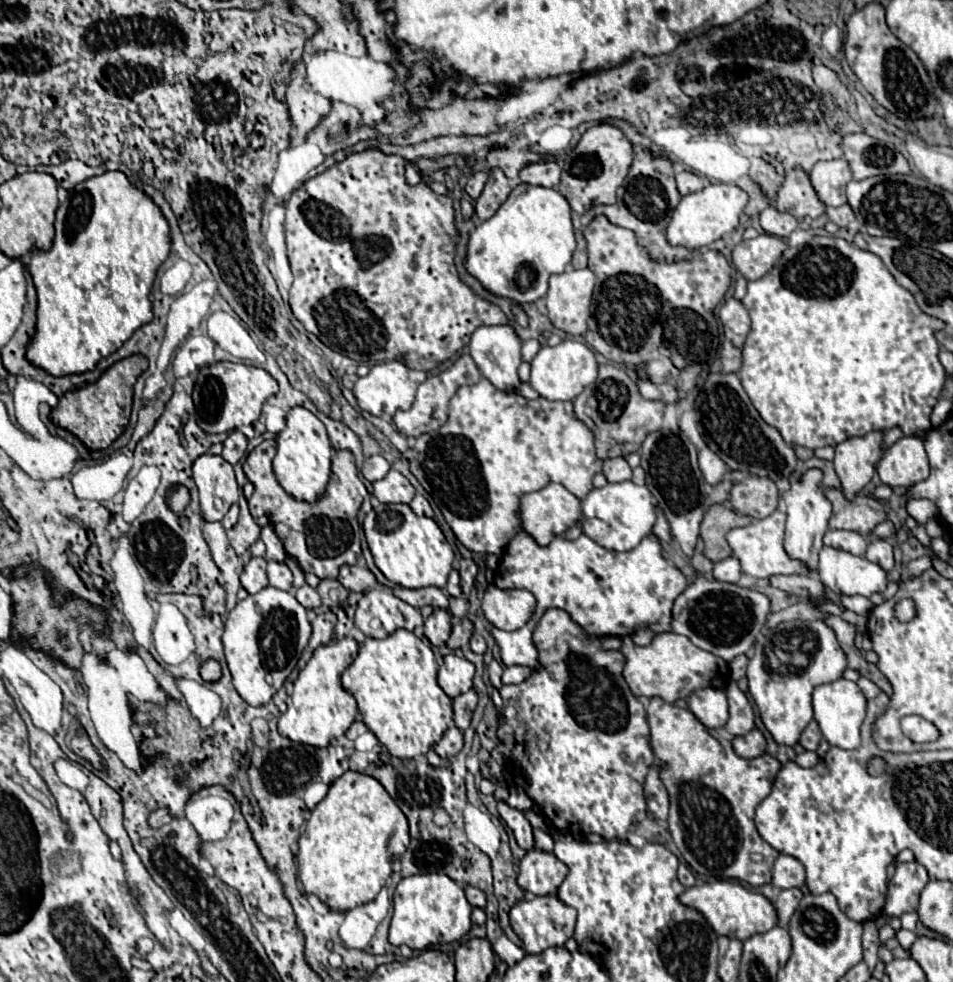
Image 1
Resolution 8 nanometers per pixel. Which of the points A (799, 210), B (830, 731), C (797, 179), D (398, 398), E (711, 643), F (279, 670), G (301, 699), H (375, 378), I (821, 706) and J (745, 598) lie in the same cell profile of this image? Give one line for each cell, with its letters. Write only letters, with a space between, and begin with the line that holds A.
A C
B I
D H
E J
F
G

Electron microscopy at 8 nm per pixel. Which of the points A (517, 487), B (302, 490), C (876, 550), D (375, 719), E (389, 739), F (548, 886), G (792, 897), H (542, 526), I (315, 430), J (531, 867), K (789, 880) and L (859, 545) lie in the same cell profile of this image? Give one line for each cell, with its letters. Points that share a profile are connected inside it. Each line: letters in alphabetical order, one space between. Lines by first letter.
A
B I
C
D E
F J
G
H
K
L

